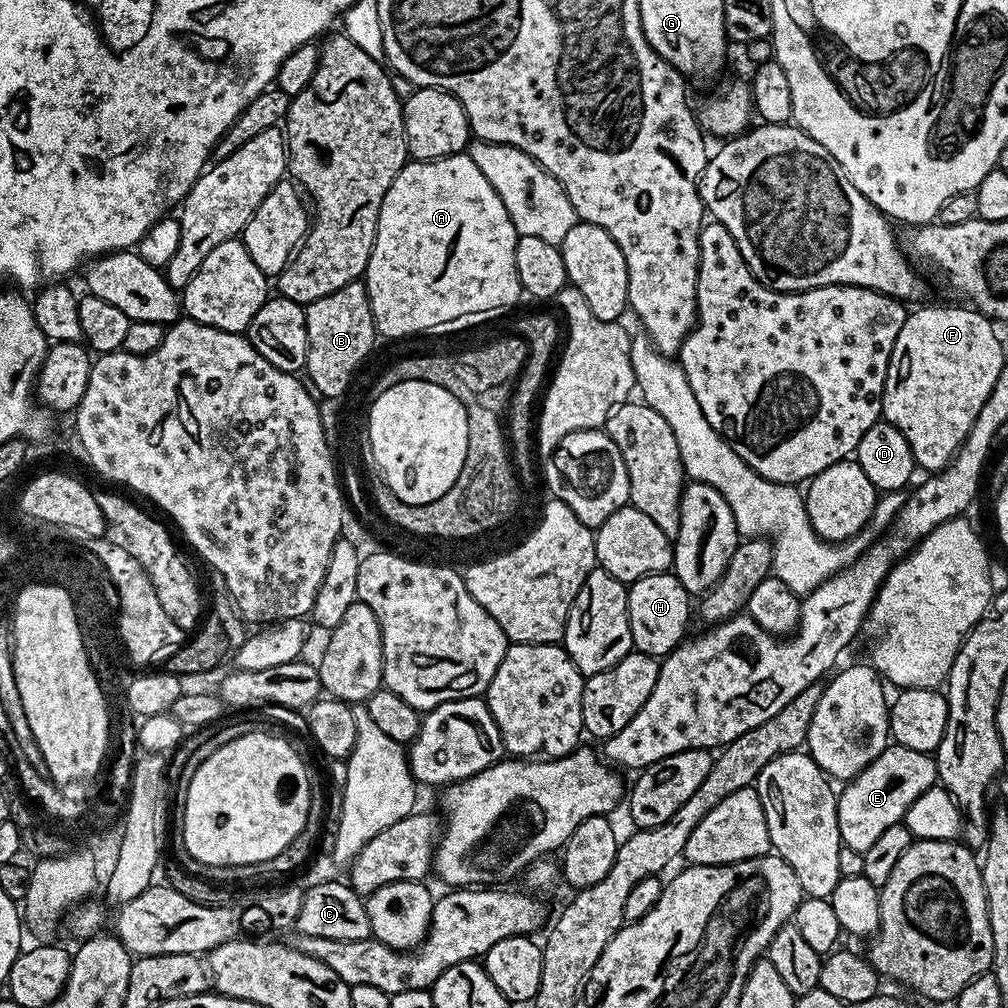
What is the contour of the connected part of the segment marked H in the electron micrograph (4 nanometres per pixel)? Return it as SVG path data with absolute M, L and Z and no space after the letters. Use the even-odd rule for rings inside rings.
M655 572L652 576L643 576L635 580L628 588L628 621L632 646L635 651L645 652L647 656L663 658L685 639L684 631L688 628L688 600L690 593L680 585L680 579L675 574L668 572Z

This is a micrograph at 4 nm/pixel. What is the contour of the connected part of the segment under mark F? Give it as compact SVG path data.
M971 306L963 307L909 311L888 363L883 419L902 430L917 465L928 474L952 463L1006 362L993 321Z

